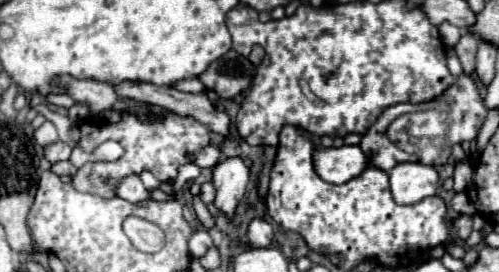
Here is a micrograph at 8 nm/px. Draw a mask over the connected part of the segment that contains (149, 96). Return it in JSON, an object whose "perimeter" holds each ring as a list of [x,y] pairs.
{"perimeter":[[[115,86],[117,94],[127,96],[127,98],[137,98],[161,108],[167,108],[173,114],[193,118],[201,124],[205,124],[209,130],[217,134],[227,134],[229,132],[229,118],[225,112],[217,112],[213,104],[209,102],[207,94],[187,94],[179,92],[175,88],[161,88],[161,86]]]}

